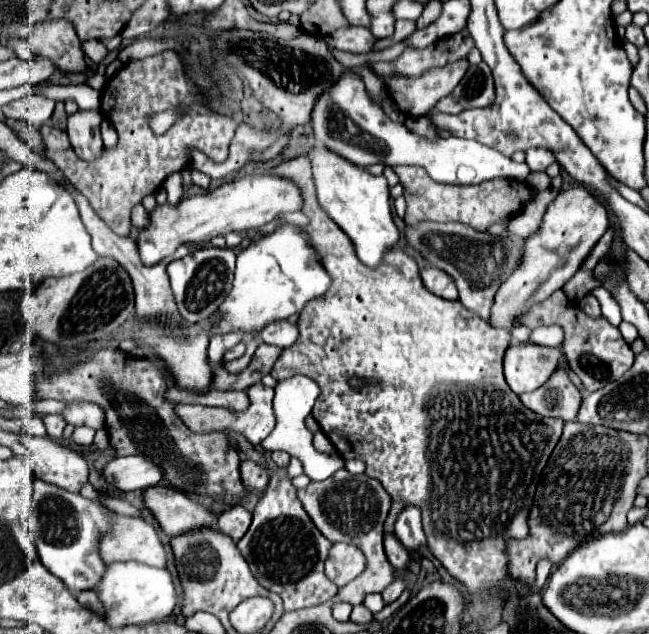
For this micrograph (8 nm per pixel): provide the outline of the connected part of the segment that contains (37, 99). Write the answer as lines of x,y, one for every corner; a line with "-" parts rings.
28,94
20,100
6,104
6,108
2,108
4,118
24,120
26,124
30,124
34,128
48,122
52,116
52,110
54,110
54,100
48,100
40,94

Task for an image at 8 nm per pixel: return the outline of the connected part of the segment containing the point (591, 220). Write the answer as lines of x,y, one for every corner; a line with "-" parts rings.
576,186
560,192
558,198
548,206
540,232
524,242
524,254
518,268
500,286
490,312
490,326
508,332
520,326
520,320
526,316
532,304
546,300
580,270
580,264
590,254
600,236
608,230
608,226
610,216
606,204
602,204
602,200
598,200
588,188

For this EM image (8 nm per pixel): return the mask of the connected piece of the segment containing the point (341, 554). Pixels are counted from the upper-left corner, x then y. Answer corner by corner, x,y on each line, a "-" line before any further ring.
338,542
330,548
330,554
326,558
326,576
336,586
346,586
352,582
362,570
366,568
366,558
360,552
360,548
354,548
352,544

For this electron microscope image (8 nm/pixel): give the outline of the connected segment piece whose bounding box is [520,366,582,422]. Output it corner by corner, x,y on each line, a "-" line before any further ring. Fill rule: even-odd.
558,366
554,376
550,376
550,380
542,384
542,388
522,394
520,400
526,408
540,416
554,416
570,422
578,414
582,396
578,388
570,382
566,370

